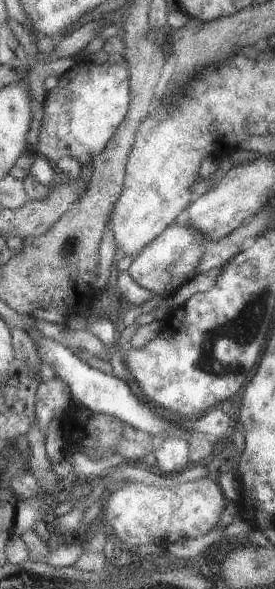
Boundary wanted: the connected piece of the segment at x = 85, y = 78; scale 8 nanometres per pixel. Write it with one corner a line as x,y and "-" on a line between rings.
126,58
117,63
105,60
101,65
89,61
75,63
68,70
58,75
57,85
49,90
42,103
43,116
38,129
36,150
55,164
61,157
73,157
80,167
90,165
93,157
103,151
103,147
113,137
113,132
123,117
129,105
128,66

